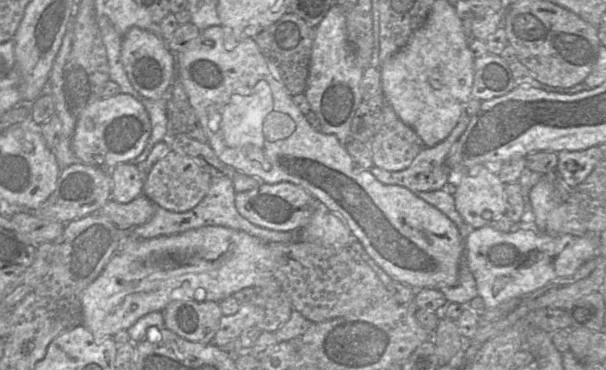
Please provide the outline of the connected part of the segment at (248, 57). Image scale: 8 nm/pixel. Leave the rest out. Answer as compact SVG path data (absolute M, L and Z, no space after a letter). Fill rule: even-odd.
M213 25L200 32L200 35L191 40L185 49L177 54L177 70L178 79L182 82L188 95L188 102L194 109L195 114L207 136L207 143L211 146L216 156L223 163L232 166L234 169L244 174L256 177L261 182L275 184L282 181L291 182L299 185L323 203L330 212L339 215L349 227L351 233L359 240L368 255L383 269L393 280L401 282L413 289L433 288L440 289L442 287L454 286L458 282L460 264L464 257L464 240L456 225L442 212L434 206L420 199L415 193L405 187L398 185L384 185L379 182L369 171L369 169L361 168L353 158L348 154L345 145L341 144L338 138L332 134L323 133L314 129L307 121L305 115L294 105L291 94L287 90L284 83L276 75L268 60L260 52L254 38L247 37L236 40L230 28L222 25ZM272 110L283 112L289 115L295 122L295 129L291 135L284 139L276 141L268 141L262 129L263 120Z

